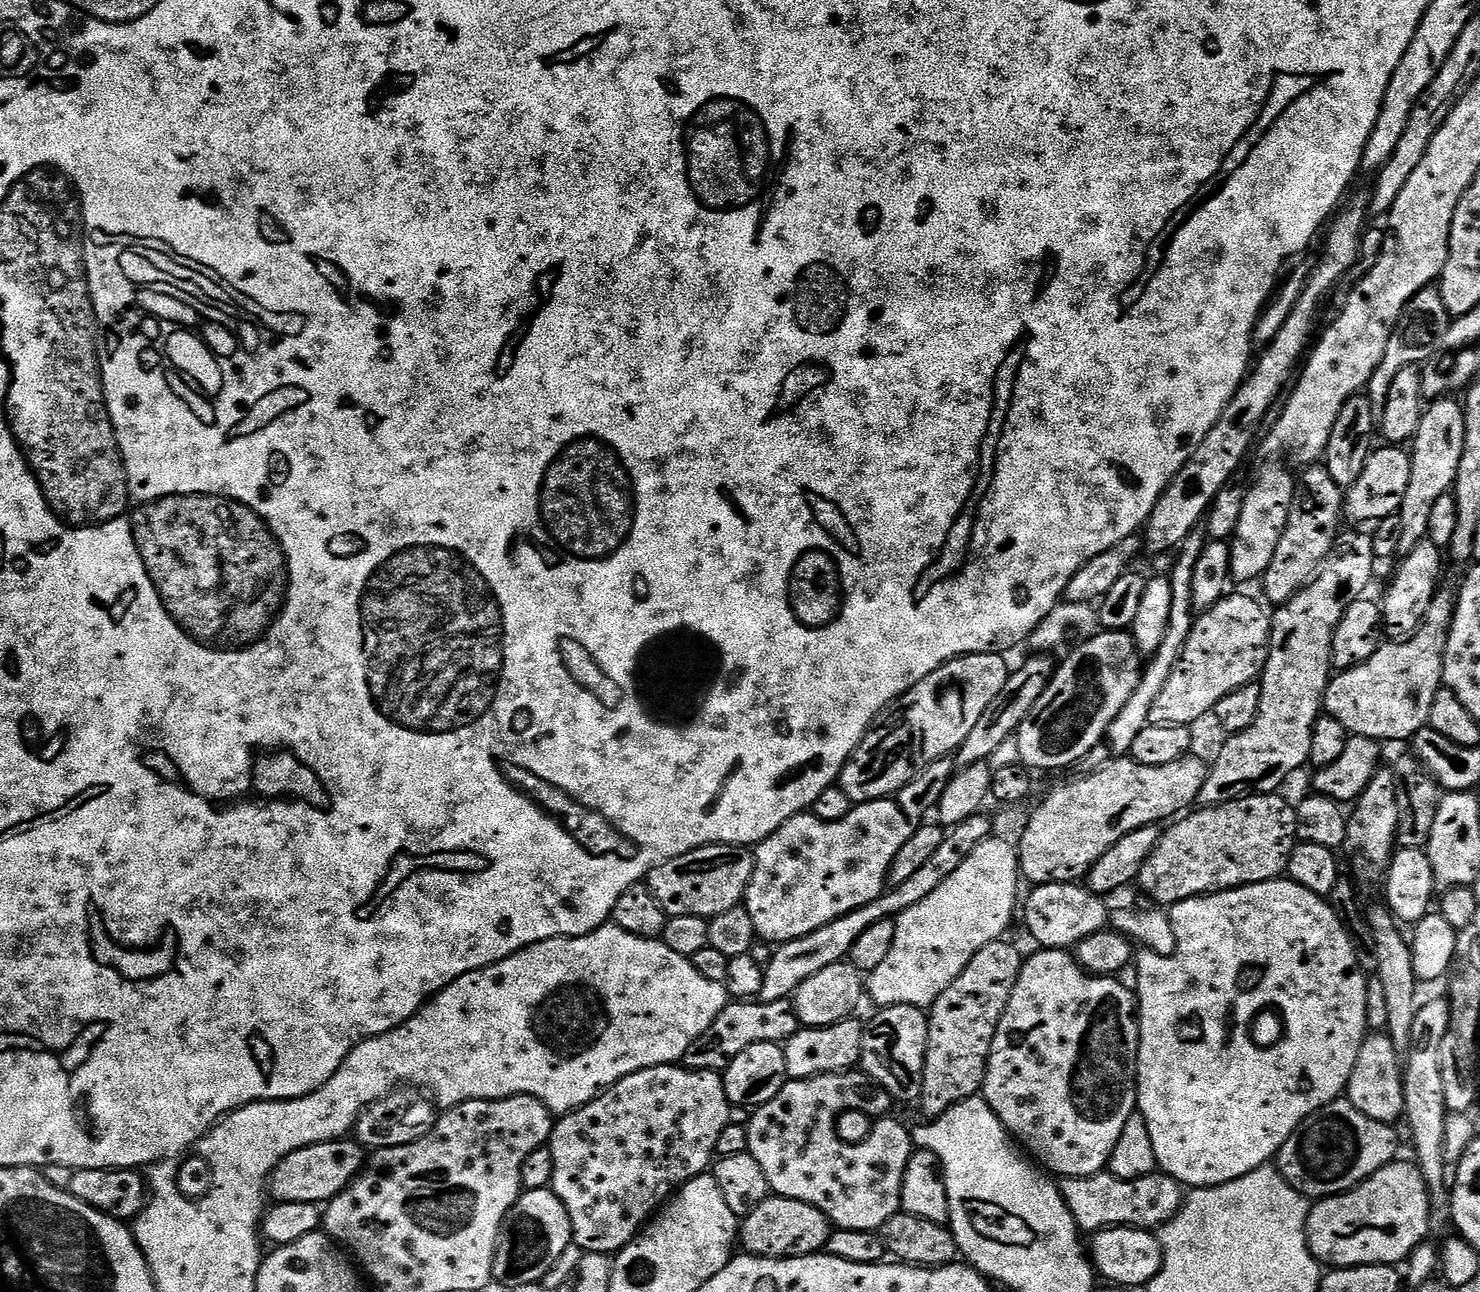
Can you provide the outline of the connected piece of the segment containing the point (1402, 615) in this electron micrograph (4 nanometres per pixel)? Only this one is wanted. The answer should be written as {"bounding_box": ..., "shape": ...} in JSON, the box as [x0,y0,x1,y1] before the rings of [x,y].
{"bounding_box":[1382,540,1446,641],"shape":[[[1433,540],[1418,542],[1396,568],[1382,599],[1382,632],[1389,641],[1409,640],[1420,629],[1420,624],[1430,610],[1430,602],[1441,587],[1440,575],[1444,572],[1446,556]]]}

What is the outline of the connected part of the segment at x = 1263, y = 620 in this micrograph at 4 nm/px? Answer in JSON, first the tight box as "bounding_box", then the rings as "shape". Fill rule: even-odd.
{"bounding_box":[1148,595,1272,725],"shape":[[[1225,595],[1208,612],[1195,617],[1196,625],[1189,630],[1188,641],[1183,641],[1180,657],[1170,670],[1170,678],[1166,678],[1166,686],[1162,686],[1162,694],[1150,706],[1148,723],[1195,725],[1195,720],[1215,710],[1226,694],[1253,683],[1263,673],[1272,637],[1269,613],[1264,613],[1265,605],[1259,599],[1232,595]]]}

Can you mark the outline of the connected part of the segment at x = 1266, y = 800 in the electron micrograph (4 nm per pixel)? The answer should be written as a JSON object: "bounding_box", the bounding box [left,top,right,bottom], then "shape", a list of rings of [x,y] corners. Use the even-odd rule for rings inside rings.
{"bounding_box":[1138,794,1297,906],"shape":[[[1280,794],[1243,796],[1225,804],[1200,806],[1161,831],[1160,841],[1140,870],[1138,885],[1153,900],[1153,905],[1171,906],[1195,896],[1228,892],[1231,888],[1274,880],[1287,869],[1288,859],[1297,843],[1296,809],[1291,803],[1288,805]]]}

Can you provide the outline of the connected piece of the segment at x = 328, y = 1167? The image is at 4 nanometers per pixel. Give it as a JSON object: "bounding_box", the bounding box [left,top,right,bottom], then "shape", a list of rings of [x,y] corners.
{"bounding_box":[270,1138,365,1206],"shape":[[[345,1138],[318,1142],[314,1146],[294,1150],[290,1154],[286,1154],[286,1158],[282,1158],[282,1162],[278,1162],[278,1166],[272,1171],[270,1196],[273,1201],[281,1204],[310,1202],[324,1206],[339,1192],[350,1187],[352,1181],[364,1171],[365,1167],[365,1149],[355,1139]]]}

